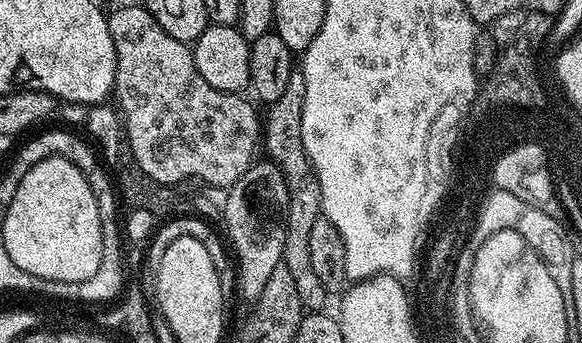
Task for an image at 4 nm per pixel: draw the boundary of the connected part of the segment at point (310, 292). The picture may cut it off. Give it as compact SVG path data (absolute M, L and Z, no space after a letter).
M297 70L289 78L289 86L281 93L281 98L266 109L265 119L261 124L261 144L267 147L269 160L278 165L283 172L288 186L288 206L286 213L286 230L282 263L289 266L289 274L293 274L293 282L297 286L297 295L301 298L304 309L308 313L324 311L328 306L329 289L323 285L323 276L317 267L311 247L309 246L309 230L313 230L313 222L321 218L323 199L321 186L315 176L315 167L305 154L305 146L301 142L301 110L305 98L305 78L302 71Z

